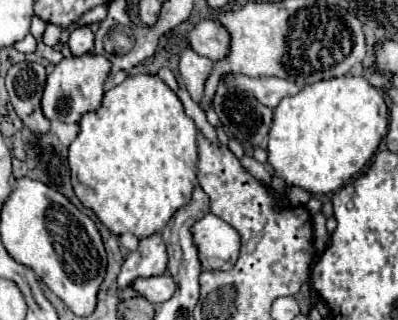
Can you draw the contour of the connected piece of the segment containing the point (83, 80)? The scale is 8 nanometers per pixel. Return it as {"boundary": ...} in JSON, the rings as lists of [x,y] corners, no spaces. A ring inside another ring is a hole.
{"boundary":[[[83,54],[83,56],[63,58],[47,76],[47,84],[41,98],[41,110],[45,118],[75,124],[83,114],[95,112],[101,106],[103,84],[109,76],[109,68],[111,68],[111,62],[105,56]]]}

